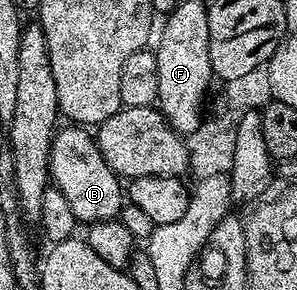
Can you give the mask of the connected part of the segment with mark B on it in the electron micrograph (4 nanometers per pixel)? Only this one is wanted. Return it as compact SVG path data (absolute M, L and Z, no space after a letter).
M67 124L67 127L56 129L55 138L51 141L51 155L49 156L49 178L53 185L69 200L73 208L73 216L76 223L90 224L92 222L110 222L120 217L120 210L125 203L125 190L121 185L121 179L105 164L105 160L99 151L98 141L87 134L86 129L75 124Z

